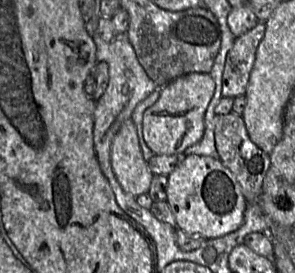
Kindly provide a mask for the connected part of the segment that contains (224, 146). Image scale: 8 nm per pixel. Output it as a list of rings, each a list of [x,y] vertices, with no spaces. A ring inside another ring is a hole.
[[[234,112],[215,115],[213,125],[215,147],[219,160],[237,179],[246,201],[248,203],[257,202],[262,193],[266,173],[271,166],[270,154],[261,150],[251,141],[241,115]]]

